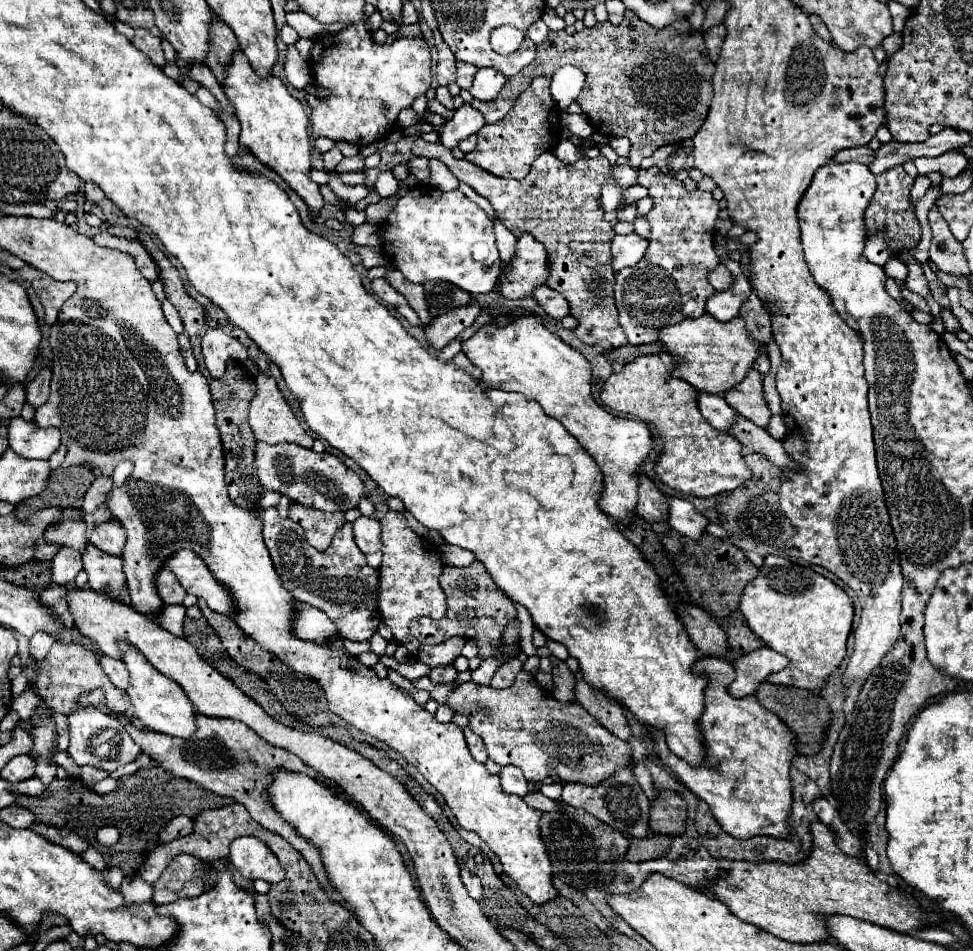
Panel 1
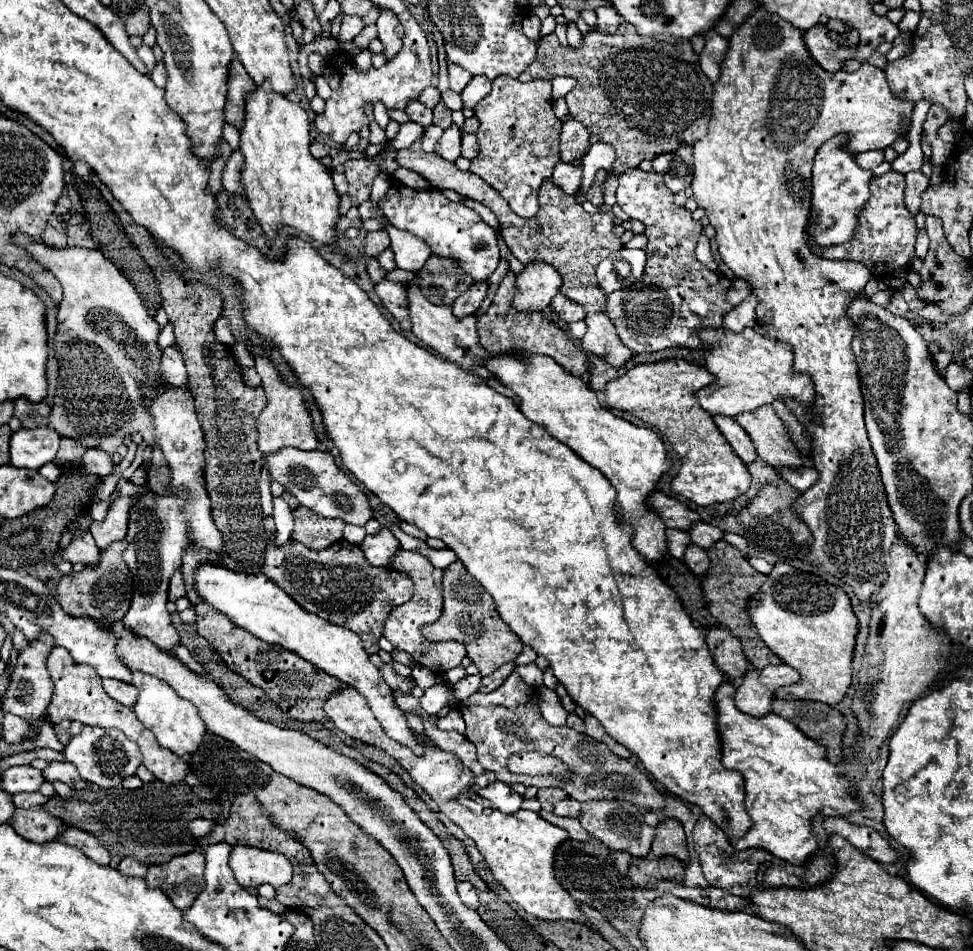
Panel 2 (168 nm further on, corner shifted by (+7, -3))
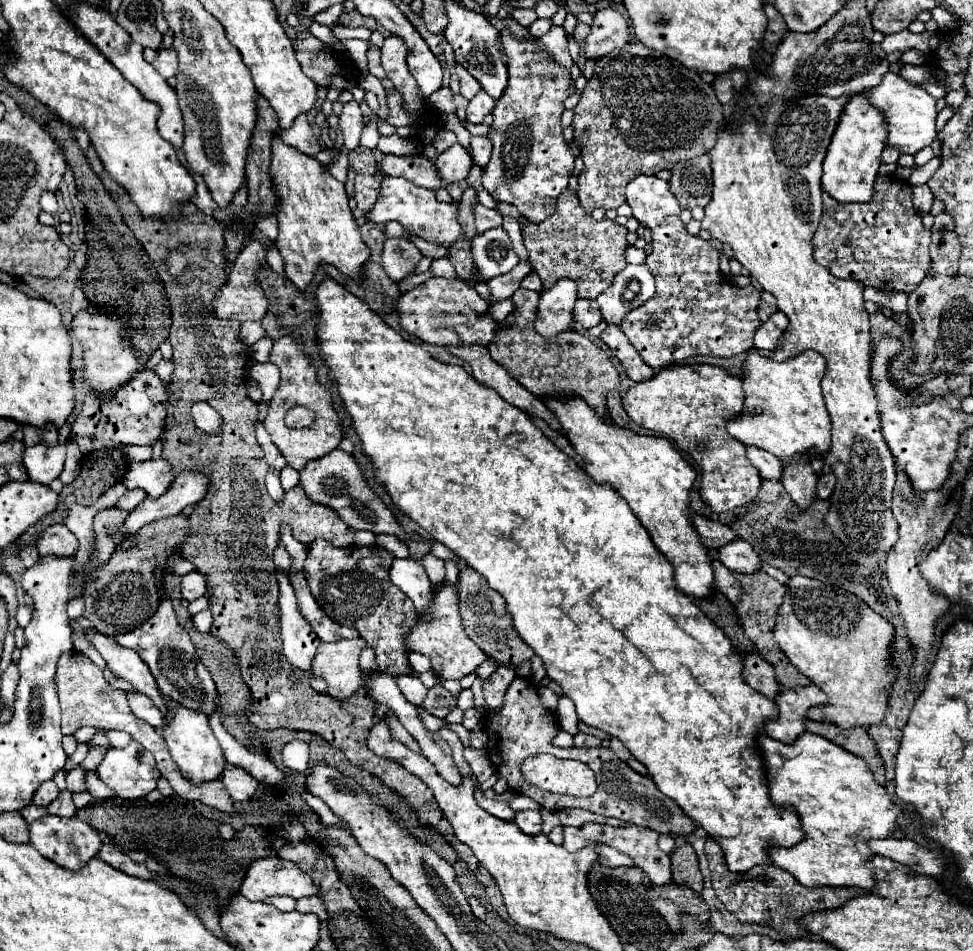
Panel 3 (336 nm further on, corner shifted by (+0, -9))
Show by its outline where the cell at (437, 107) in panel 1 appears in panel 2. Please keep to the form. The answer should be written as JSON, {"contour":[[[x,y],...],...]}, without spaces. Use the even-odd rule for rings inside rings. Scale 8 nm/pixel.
{"contour":[[[409,102],[407,108],[405,108],[405,112],[407,112],[407,116],[409,116],[413,122],[421,124],[423,128],[427,128],[427,126],[433,124],[433,114],[431,114],[431,110],[425,108],[425,106],[419,104],[419,102]]]}

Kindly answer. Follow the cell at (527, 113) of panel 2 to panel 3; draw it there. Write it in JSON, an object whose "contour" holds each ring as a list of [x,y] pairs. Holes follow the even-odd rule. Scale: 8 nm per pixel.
{"contour":[[[508,30],[500,32],[504,52],[508,54],[508,88],[504,90],[500,102],[494,106],[494,122],[490,126],[488,140],[494,144],[492,158],[482,174],[482,188],[492,194],[498,202],[508,202],[518,208],[520,214],[524,214],[530,222],[538,224],[554,214],[556,210],[556,198],[560,192],[568,186],[568,178],[574,170],[576,156],[570,152],[564,134],[562,134],[562,112],[564,112],[564,100],[570,94],[570,70],[560,66],[554,56],[540,44],[540,40],[518,40]]]}

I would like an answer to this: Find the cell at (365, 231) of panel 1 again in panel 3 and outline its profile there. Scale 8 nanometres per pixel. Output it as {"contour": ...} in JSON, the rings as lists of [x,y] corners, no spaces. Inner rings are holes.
{"contour":[[[388,238],[384,242],[382,264],[388,276],[396,282],[404,280],[406,276],[414,274],[414,268],[422,260],[420,250],[406,238]]]}

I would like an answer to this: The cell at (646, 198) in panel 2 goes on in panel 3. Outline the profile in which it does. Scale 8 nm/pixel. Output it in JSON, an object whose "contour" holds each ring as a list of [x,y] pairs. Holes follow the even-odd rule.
{"contour":[[[638,176],[626,186],[626,198],[634,212],[634,218],[650,228],[652,232],[652,252],[646,256],[646,266],[656,280],[656,296],[644,306],[632,310],[620,330],[626,334],[630,344],[638,350],[642,360],[652,368],[670,368],[690,356],[736,356],[754,348],[754,334],[760,326],[758,304],[760,292],[754,286],[734,286],[718,268],[718,250],[710,242],[698,236],[690,236],[680,220],[680,206],[672,196],[668,182],[656,176]]]}

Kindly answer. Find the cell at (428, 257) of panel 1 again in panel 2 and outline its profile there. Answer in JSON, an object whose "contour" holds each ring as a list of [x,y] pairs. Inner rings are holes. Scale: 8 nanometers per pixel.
{"contour":[[[393,182],[387,198],[381,202],[385,218],[399,230],[405,230],[431,248],[431,256],[451,258],[455,264],[473,278],[473,282],[485,282],[499,266],[499,248],[495,230],[481,220],[481,216],[461,202],[447,200],[439,190],[411,190],[405,184]]]}

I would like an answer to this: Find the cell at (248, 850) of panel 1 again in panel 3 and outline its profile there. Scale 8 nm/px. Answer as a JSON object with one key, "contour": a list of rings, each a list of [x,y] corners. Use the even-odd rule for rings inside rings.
{"contour":[[[274,856],[250,864],[240,894],[252,902],[264,902],[270,896],[318,896],[320,888],[296,864]]]}

